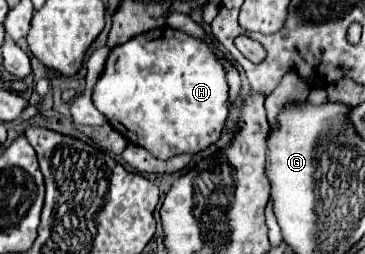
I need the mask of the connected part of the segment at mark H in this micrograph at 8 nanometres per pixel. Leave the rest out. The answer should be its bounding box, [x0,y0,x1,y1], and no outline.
[92,28,228,160]

